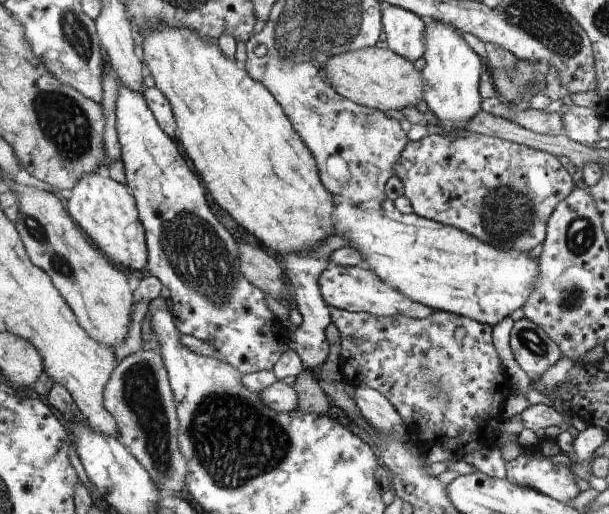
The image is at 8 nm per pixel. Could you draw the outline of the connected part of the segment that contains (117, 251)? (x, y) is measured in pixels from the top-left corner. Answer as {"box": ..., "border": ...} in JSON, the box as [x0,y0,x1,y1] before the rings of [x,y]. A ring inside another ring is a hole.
{"box":[68,172,146,271],"border":[[[96,172],[85,175],[72,189],[68,200],[68,211],[72,219],[79,224],[88,237],[97,243],[114,264],[142,271],[146,268],[146,241],[144,241],[144,227],[138,219],[138,210],[134,203],[134,196],[128,193],[126,185],[116,183],[110,177],[98,175]]]}

